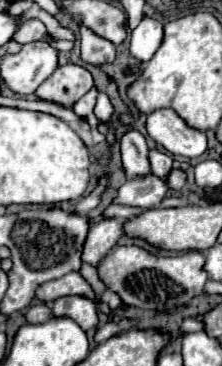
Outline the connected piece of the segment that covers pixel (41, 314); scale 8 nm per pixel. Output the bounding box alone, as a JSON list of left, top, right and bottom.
[27,303,51,323]

